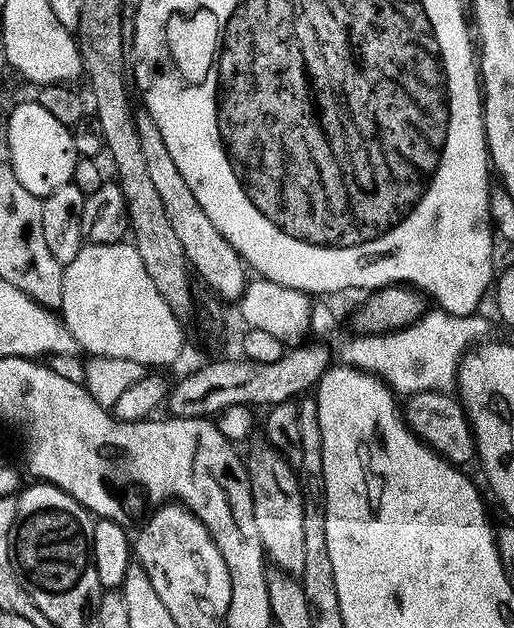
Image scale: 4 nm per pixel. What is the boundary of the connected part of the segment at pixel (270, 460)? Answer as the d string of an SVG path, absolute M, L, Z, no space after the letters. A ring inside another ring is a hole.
M262 447L247 456L251 502L255 510L255 530L259 530L268 563L274 569L297 578L307 562L303 547L307 519L305 496L301 493L301 484L297 481L292 466L288 464L290 461L276 448Z

